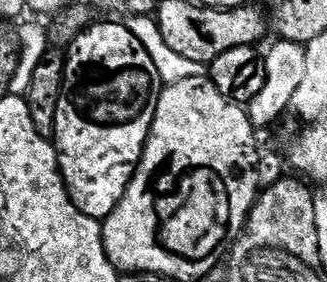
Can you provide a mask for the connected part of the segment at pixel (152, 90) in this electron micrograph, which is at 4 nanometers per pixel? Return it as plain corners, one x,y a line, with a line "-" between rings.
97,21
67,47
64,83
56,109
54,145
64,187
68,189
72,203
86,216
97,220
106,219
124,198
136,165
140,163
144,145
148,142
148,133
156,115
161,89
162,81
154,66
154,60
150,58
150,52
143,47
142,40
130,33
127,25

